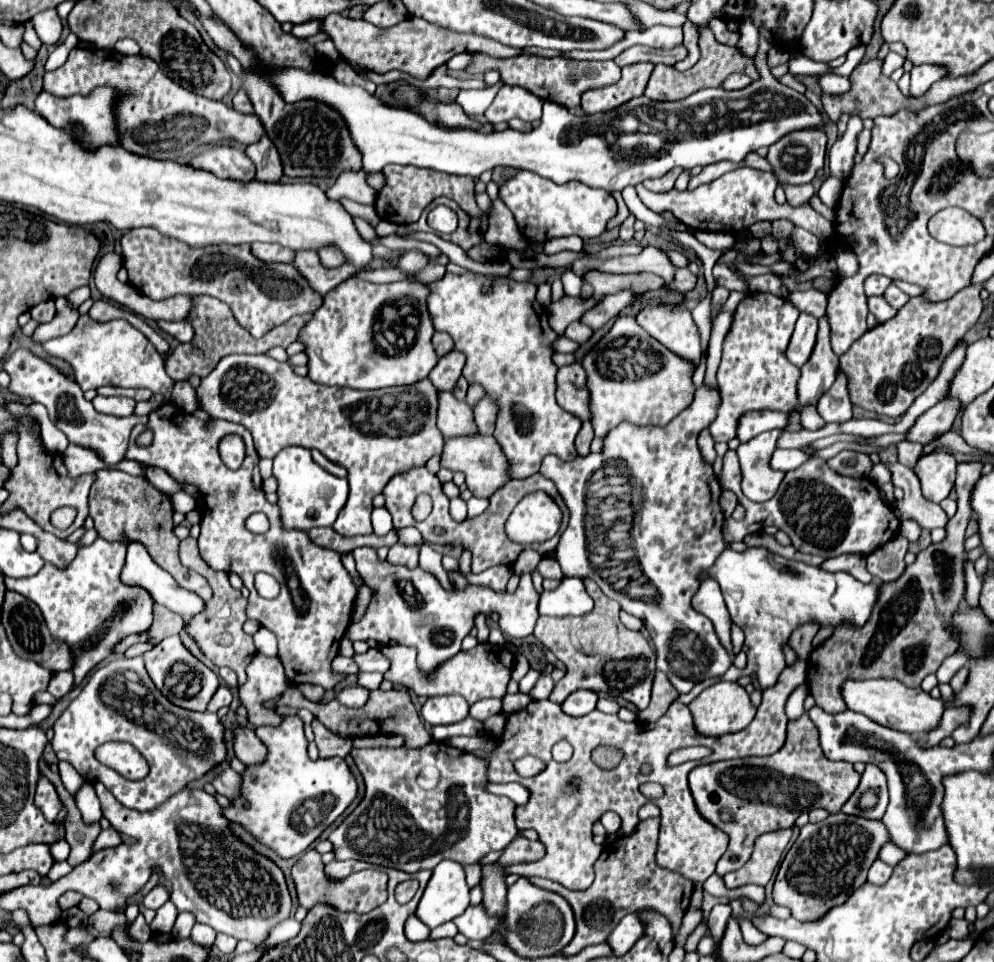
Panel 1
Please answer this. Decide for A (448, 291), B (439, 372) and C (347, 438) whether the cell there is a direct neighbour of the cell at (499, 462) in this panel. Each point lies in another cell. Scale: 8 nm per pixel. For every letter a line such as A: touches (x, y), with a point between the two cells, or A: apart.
A: touches (503, 454)
B: apart
C: touches (442, 446)

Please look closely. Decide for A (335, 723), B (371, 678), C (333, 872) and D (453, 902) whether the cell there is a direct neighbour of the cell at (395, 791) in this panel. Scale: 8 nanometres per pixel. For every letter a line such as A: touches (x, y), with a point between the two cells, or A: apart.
A: touches (418, 747)
B: apart
C: touches (354, 859)
D: touches (449, 859)

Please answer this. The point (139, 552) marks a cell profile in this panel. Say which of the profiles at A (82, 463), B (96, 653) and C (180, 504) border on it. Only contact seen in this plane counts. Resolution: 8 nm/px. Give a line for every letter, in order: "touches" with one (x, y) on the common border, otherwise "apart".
A: apart
B: touches (129, 585)
C: apart

